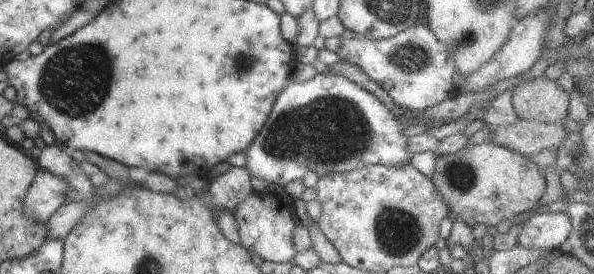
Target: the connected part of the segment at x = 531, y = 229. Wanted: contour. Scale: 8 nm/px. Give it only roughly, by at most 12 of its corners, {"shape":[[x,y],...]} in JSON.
{"shape":[[562,212],[534,214],[516,244],[556,249],[570,233]]}

